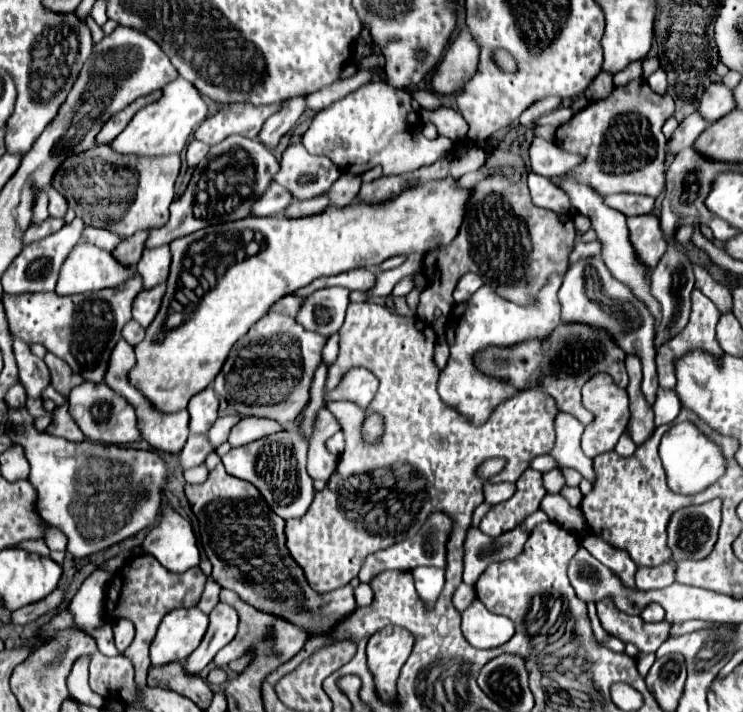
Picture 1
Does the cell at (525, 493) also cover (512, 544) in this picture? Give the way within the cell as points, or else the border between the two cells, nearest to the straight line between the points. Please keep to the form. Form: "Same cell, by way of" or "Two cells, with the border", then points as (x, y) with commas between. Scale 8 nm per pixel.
Two cells, with the border (491, 505), (491, 510), (482, 518), (478, 526), (486, 536), (491, 537), (498, 537), (513, 530), (525, 521), (529, 515), (540, 509)

